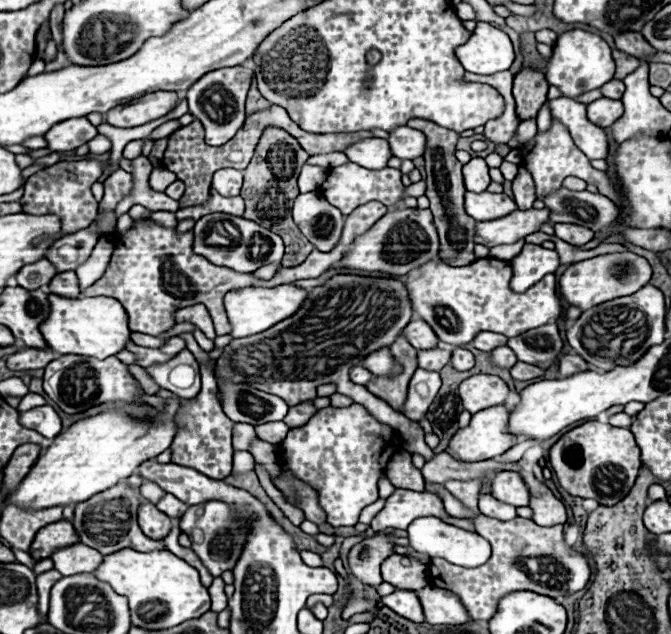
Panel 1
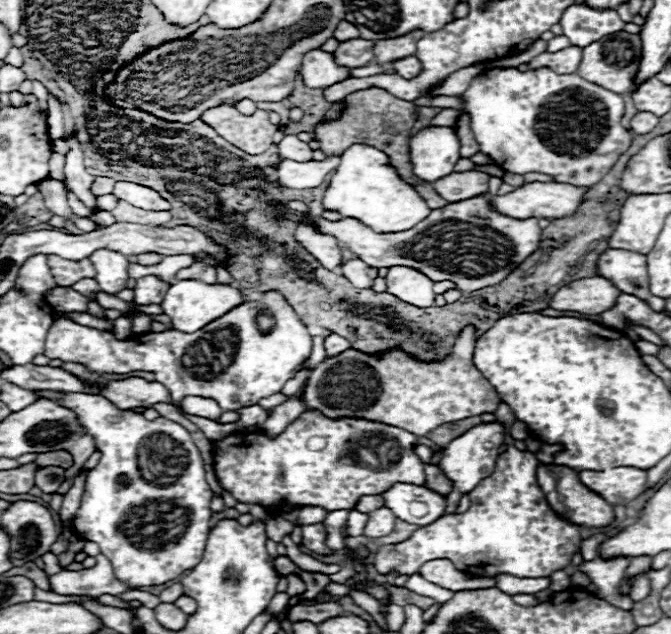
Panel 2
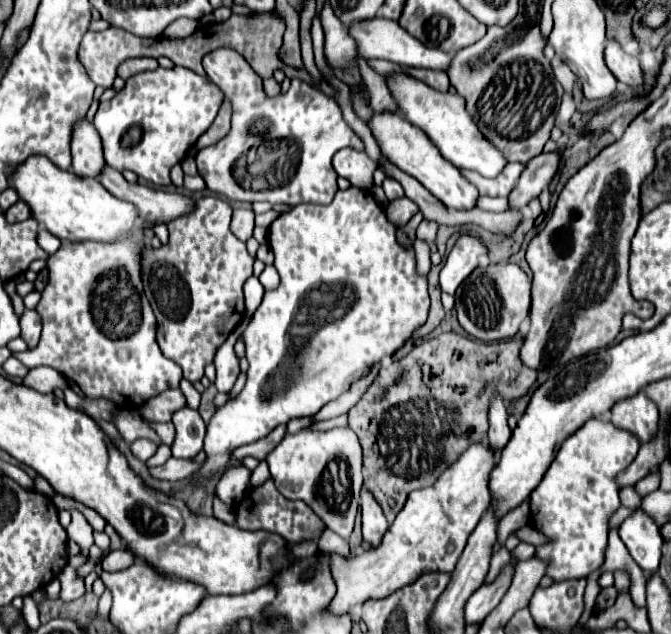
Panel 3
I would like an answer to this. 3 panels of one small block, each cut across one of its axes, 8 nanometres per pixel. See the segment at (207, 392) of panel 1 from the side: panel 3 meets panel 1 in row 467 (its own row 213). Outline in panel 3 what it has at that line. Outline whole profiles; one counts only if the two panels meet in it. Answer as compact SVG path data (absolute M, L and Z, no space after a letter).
M204 196L194 200L190 214L178 216L168 222L170 242L158 250L146 246L142 272L144 272L144 292L150 296L154 316L158 318L158 344L166 358L174 360L182 370L184 378L198 382L204 376L206 362L212 362L216 350L228 334L240 324L244 316L244 296L242 284L252 276L254 258L248 254L246 244L238 240L230 230L232 208L226 200L218 196Z

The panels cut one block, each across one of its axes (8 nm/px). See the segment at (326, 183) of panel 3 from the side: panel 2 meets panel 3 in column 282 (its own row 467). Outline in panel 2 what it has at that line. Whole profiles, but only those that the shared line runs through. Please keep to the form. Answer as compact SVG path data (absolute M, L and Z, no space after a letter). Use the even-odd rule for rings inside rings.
M36 390L34 394L38 400L48 398L74 410L78 422L84 426L88 434L92 434L94 446L102 454L102 458L88 472L84 482L82 504L74 520L76 536L96 542L100 546L100 552L110 558L116 578L132 588L158 586L172 578L178 578L184 570L194 568L202 560L202 552L210 534L208 520L212 516L210 514L212 490L206 484L204 460L196 444L192 442L190 432L178 422L172 422L162 416L156 420L146 420L142 414L120 410L102 396L82 392L62 392L62 390ZM152 504L166 504L166 516L146 514L144 508ZM174 508L182 508L182 514L176 514Z

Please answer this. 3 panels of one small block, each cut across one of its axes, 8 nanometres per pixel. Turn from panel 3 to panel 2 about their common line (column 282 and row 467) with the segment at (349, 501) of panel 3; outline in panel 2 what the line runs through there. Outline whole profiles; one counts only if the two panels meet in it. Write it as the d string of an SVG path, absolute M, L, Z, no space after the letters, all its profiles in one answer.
M480 424L470 428L468 432L464 432L462 436L454 438L442 454L440 460L440 470L444 472L444 476L452 482L452 490L448 494L446 500L446 512L452 514L460 502L460 498L468 492L472 492L484 478L488 478L494 468L496 468L496 458L498 458L498 446L504 442L504 430L500 424Z

